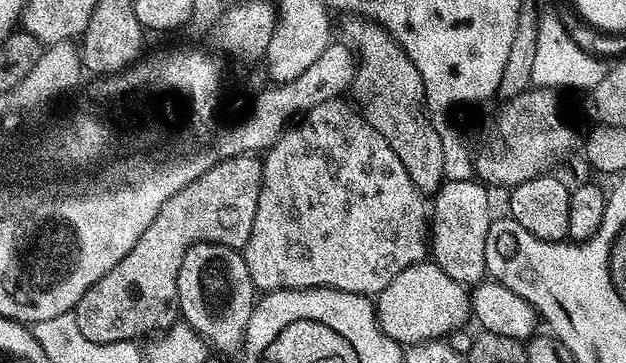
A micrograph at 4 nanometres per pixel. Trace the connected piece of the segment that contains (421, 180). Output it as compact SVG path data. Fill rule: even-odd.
M350 16L342 26L343 41L357 57L355 77L350 89L353 103L378 131L397 155L411 181L426 196L433 195L444 179L440 128L430 119L425 98L425 83L414 62L389 32L380 24L364 17Z

